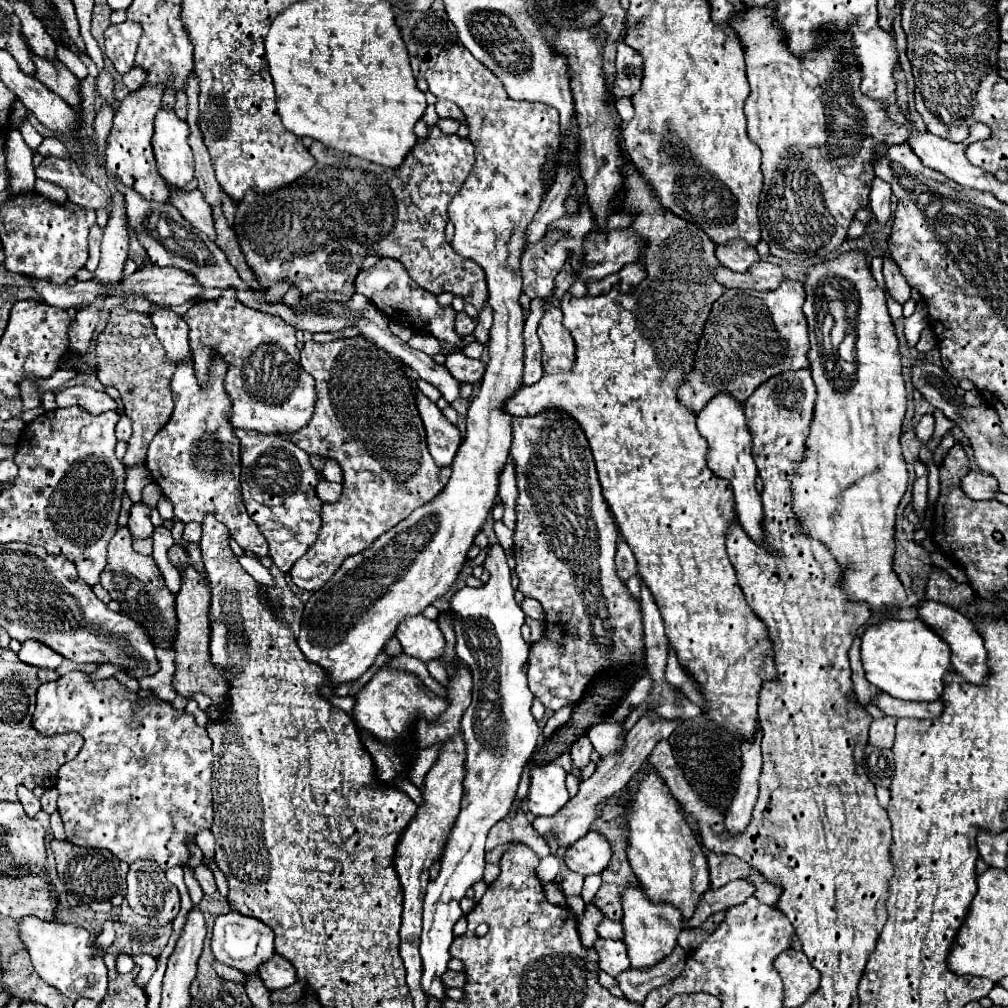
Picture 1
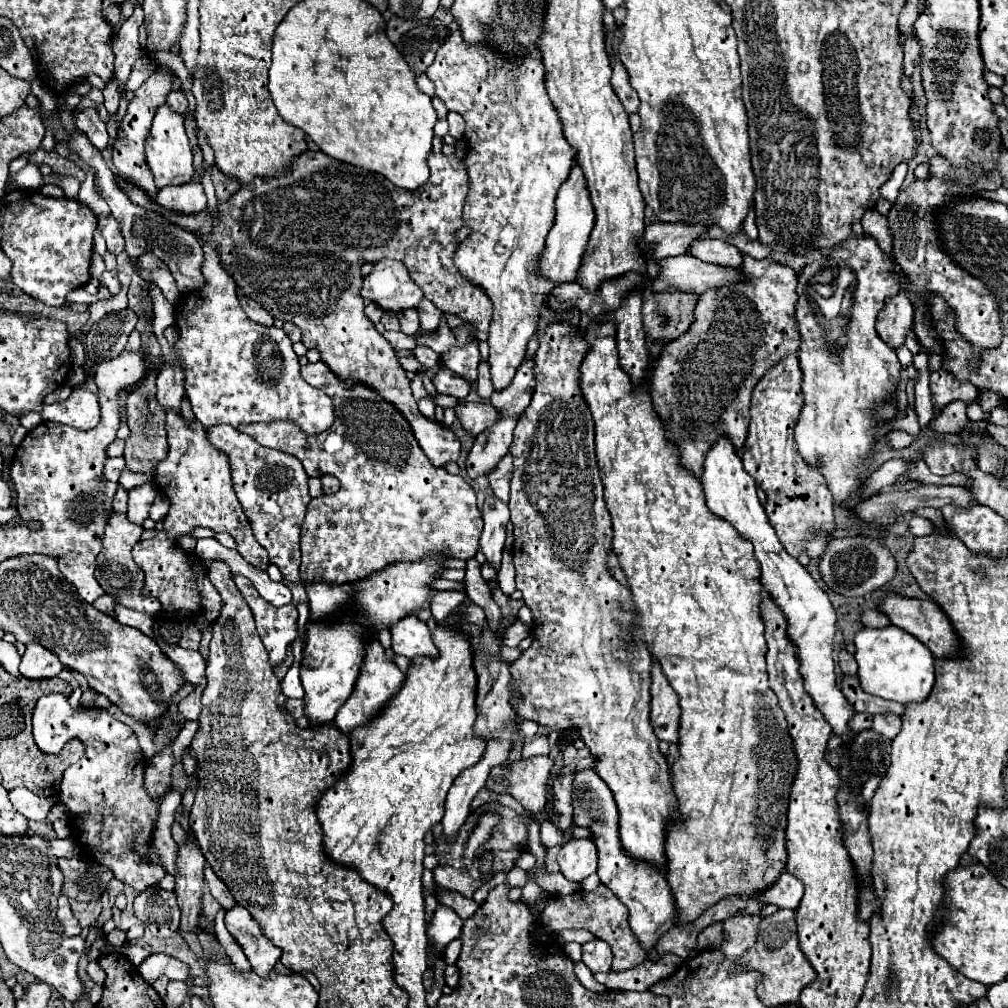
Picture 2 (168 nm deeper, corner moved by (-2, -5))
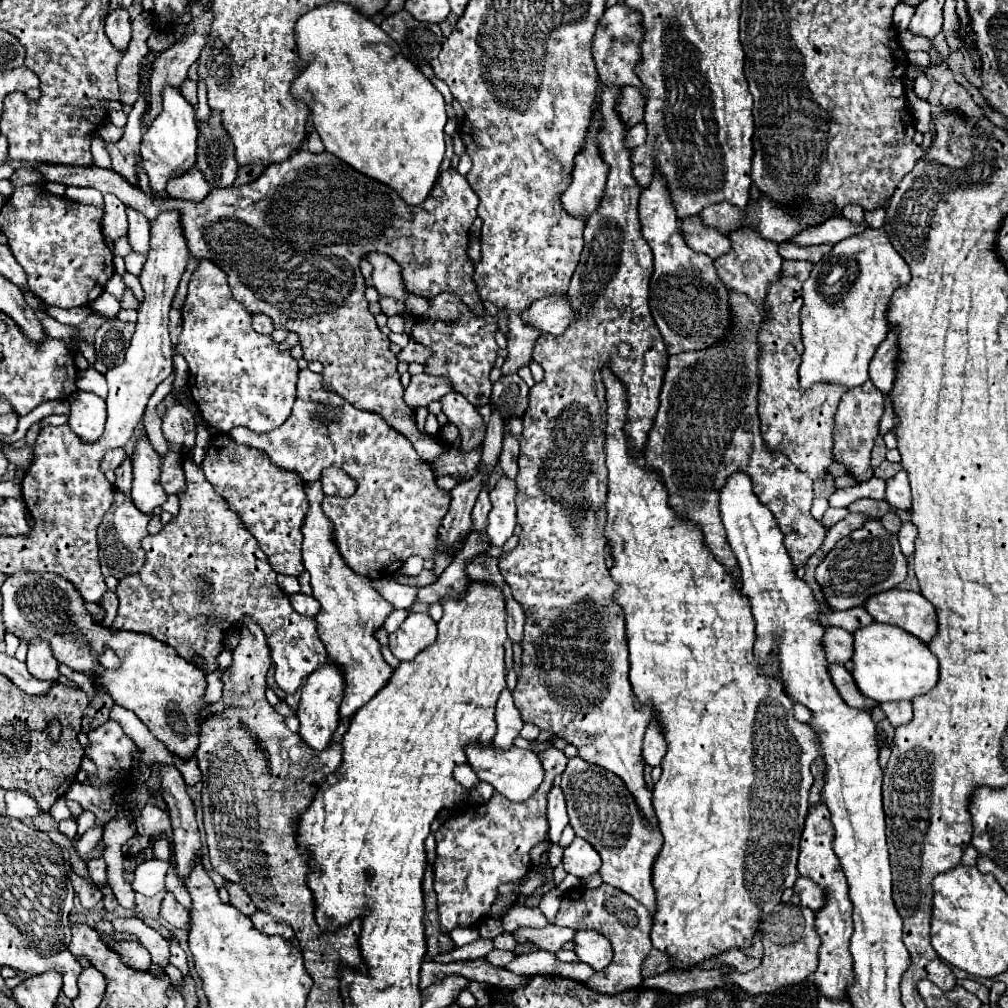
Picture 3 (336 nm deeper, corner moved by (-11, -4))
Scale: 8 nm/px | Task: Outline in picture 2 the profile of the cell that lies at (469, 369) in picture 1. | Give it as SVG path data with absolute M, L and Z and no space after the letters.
M440 368L432 382L434 382L438 394L450 394L460 400L464 400L472 390L472 386L466 384L466 380L462 380L462 376L454 376L454 372L450 372L448 368Z

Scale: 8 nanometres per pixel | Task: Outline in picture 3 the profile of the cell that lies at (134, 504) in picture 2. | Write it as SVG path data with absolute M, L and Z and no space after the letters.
M139 437L131 461L133 461L131 499L139 511L151 513L155 507L167 501L167 493L159 483L161 457L157 455L147 437Z

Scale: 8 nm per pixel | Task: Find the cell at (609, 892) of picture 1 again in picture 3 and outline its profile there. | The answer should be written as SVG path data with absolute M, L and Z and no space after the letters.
M605 883L597 889L577 887L577 889L567 891L563 895L561 909L555 919L555 925L571 927L575 931L593 929L609 939L609 943L613 947L613 961L609 963L609 967L605 967L603 971L595 973L593 977L589 977L585 981L587 987L591 987L599 993L605 993L605 995L619 995L623 991L637 989L641 985L641 981L643 981L641 965L643 965L643 959L647 957L647 953L651 951L651 939L649 939L651 923L653 923L653 915L637 899L633 899L627 893L623 893L611 885L605 885Z

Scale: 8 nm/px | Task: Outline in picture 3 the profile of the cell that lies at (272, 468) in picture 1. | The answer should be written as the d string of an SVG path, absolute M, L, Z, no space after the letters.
M227 435L211 439L201 467L205 479L215 487L215 493L229 503L243 527L257 539L257 547L267 555L271 567L277 573L299 577L305 569L301 561L301 525L307 513L305 481L293 471L275 467L265 453L235 445Z

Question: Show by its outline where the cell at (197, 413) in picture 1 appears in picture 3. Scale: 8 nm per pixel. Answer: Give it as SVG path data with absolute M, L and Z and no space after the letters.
M187 455L187 459L183 461L183 469L185 469L185 479L187 479L187 489L185 489L183 495L181 495L181 497L183 497L183 499L181 499L181 511L179 511L179 515L177 515L169 525L163 527L163 531L159 531L157 535L147 535L147 537L143 539L143 549L145 549L145 553L147 553L147 559L145 559L145 565L139 569L139 573L137 573L137 575L127 575L127 577L119 579L119 583L117 583L119 609L117 609L117 617L115 617L113 625L111 625L111 631L135 631L135 633L145 633L145 635L149 635L149 637L153 637L153 639L157 639L157 641L161 641L161 643L165 643L165 645L171 645L183 659L191 661L193 665L197 665L197 667L203 669L205 673L211 673L211 671L219 669L219 665L217 665L217 655L223 651L223 635L225 635L225 631L227 631L227 629L233 629L233 627L235 627L235 629L241 629L241 623L245 621L245 617L251 617L251 621L257 623L257 625L263 629L263 633L265 633L265 637L267 637L267 643L269 643L269 647L271 647L271 659L273 659L273 663L275 663L275 683L277 683L277 687L283 689L285 693L295 693L295 691L299 689L299 685L303 683L303 679L307 679L313 671L317 671L319 667L323 667L323 665L329 661L329 659L327 659L327 651L325 651L325 647L323 647L323 641L319 639L319 635L317 635L317 631L315 631L315 619L313 619L313 617L303 617L303 615L299 615L299 613L291 607L289 597L279 589L279 585L277 585L277 581L275 581L277 575L275 575L275 571L271 569L271 565L269 565L269 561L267 561L267 555L263 555L263 551L259 551L257 541L249 535L247 529L243 529L243 525L241 525L237 513L231 511L229 505L225 503L225 499L219 497L219 495L215 493L215 489L207 483L207 479L205 479L205 475L203 475L203 469L197 467L197 465L191 461L191 455Z

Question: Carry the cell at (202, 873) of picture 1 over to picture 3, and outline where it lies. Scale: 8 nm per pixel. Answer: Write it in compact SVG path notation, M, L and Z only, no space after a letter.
M225 883L225 887L227 887L227 891L229 891L229 899L231 899L231 905L235 905L243 915L247 915L247 917L251 917L255 911L257 911L257 907L253 905L253 901L251 901L251 897L247 895L247 891L241 887L241 885L233 885L233 883Z

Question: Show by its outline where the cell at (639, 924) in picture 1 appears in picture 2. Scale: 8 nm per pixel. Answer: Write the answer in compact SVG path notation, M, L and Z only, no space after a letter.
M594 770L576 772L574 780L574 824L576 826L590 826L592 840L598 848L598 876L602 884L606 884L616 898L628 908L630 912L630 928L638 938L642 950L652 952L656 950L658 940L676 924L678 906L674 904L674 896L670 892L668 882L664 876L650 864L634 864L622 850L618 838L618 810L614 796L606 782L596 776Z

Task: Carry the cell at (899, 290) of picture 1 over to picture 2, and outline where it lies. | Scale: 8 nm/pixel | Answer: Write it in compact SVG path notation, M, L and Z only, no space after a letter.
M898 292L886 300L886 308L878 316L878 334L892 346L898 348L906 340L906 332L912 326L914 308L904 292Z

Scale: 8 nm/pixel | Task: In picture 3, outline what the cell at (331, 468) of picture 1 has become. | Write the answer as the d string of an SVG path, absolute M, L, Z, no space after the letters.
M327 467L321 473L321 485L325 495L335 497L351 497L357 491L357 483L339 467Z

